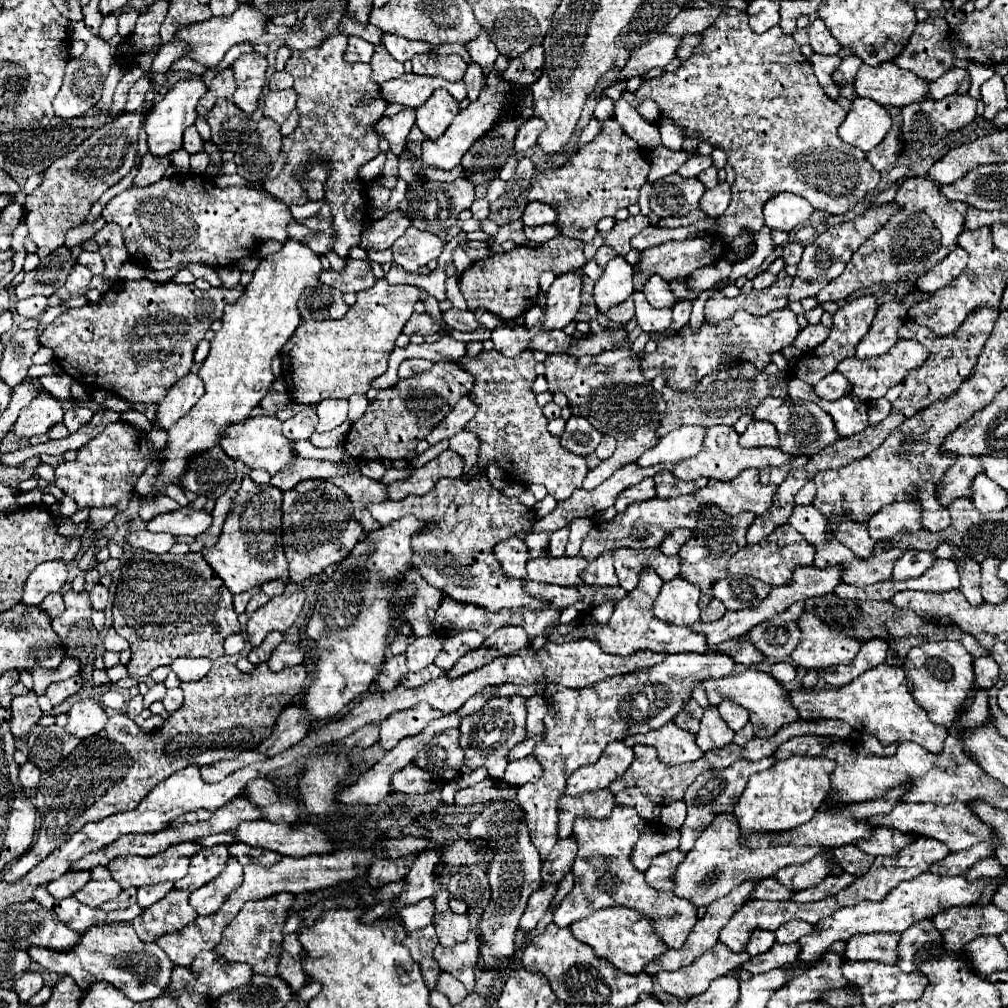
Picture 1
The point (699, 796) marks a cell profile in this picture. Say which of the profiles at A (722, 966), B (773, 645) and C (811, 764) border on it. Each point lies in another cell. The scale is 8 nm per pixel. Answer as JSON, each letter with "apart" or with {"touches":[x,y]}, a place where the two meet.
{"A":"apart","B":"apart","C":{"touches":[748,782]}}

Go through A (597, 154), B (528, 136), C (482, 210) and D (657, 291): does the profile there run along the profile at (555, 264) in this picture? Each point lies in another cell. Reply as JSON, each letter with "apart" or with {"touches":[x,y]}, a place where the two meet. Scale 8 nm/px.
{"A":{"touches":[573,237]},"B":"apart","C":"apart","D":"apart"}

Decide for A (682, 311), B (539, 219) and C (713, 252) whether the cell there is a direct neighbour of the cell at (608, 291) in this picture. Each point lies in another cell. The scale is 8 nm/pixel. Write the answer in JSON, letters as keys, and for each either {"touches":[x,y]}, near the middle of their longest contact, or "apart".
{"A":"apart","B":"apart","C":{"touches":[631,278]}}

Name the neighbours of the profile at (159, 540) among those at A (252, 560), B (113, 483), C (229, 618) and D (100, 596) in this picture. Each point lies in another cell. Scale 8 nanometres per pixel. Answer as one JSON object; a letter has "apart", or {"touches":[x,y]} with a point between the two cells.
{"A":"apart","B":"apart","C":{"touches":[152,552]},"D":"apart"}

